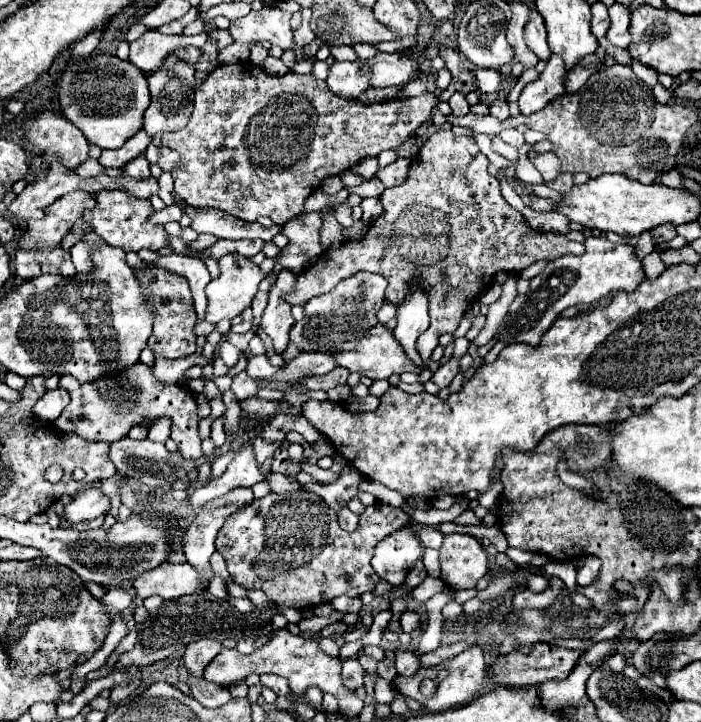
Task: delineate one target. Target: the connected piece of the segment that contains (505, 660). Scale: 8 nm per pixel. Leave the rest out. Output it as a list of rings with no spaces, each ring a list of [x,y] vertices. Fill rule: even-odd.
[[[540,642],[526,656],[522,652],[510,652],[508,656],[498,656],[492,662],[492,674],[494,674],[496,682],[502,682],[504,686],[512,684],[518,688],[526,688],[526,686],[534,686],[534,684],[540,684],[546,680],[566,678],[570,674],[570,670],[576,666],[576,660],[580,656],[582,656],[580,650],[566,650],[566,648],[556,648],[556,646],[546,644],[546,642]]]

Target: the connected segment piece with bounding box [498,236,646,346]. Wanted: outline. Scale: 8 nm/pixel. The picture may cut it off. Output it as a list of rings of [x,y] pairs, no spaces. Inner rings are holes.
[[[594,236],[594,238],[588,238],[584,242],[586,246],[586,252],[582,256],[562,256],[554,262],[550,262],[536,278],[532,278],[532,284],[530,284],[530,292],[528,294],[518,294],[516,300],[510,304],[510,310],[508,310],[508,316],[504,320],[504,326],[506,328],[500,328],[498,332],[498,338],[500,340],[508,340],[508,342],[526,342],[526,344],[532,344],[536,346],[542,338],[542,334],[552,326],[552,322],[558,318],[558,314],[570,306],[576,306],[580,312],[588,310],[588,308],[594,308],[598,306],[598,302],[606,296],[610,296],[614,290],[634,290],[644,278],[644,268],[642,268],[642,260],[636,256],[634,252],[634,246],[632,244],[614,244],[610,242],[606,236]]]

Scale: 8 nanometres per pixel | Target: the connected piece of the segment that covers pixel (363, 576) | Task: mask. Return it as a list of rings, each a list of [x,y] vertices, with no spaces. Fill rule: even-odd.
[[[348,464],[334,484],[302,486],[312,494],[268,494],[230,514],[218,532],[216,550],[224,556],[232,580],[246,590],[262,590],[274,604],[296,610],[310,610],[342,594],[360,596],[374,590],[380,580],[370,566],[374,546],[406,526],[410,516],[400,508],[376,502],[360,514],[354,532],[344,532],[336,522],[336,512],[358,494],[360,480],[358,470]]]

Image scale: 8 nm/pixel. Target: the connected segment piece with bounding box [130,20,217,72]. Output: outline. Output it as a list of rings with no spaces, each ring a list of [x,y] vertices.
[[[210,20],[205,23],[202,34],[193,36],[164,36],[158,30],[148,30],[138,40],[130,42],[130,62],[138,66],[142,72],[150,72],[160,66],[168,52],[180,46],[202,48],[208,37],[208,30],[214,28],[217,26]]]

